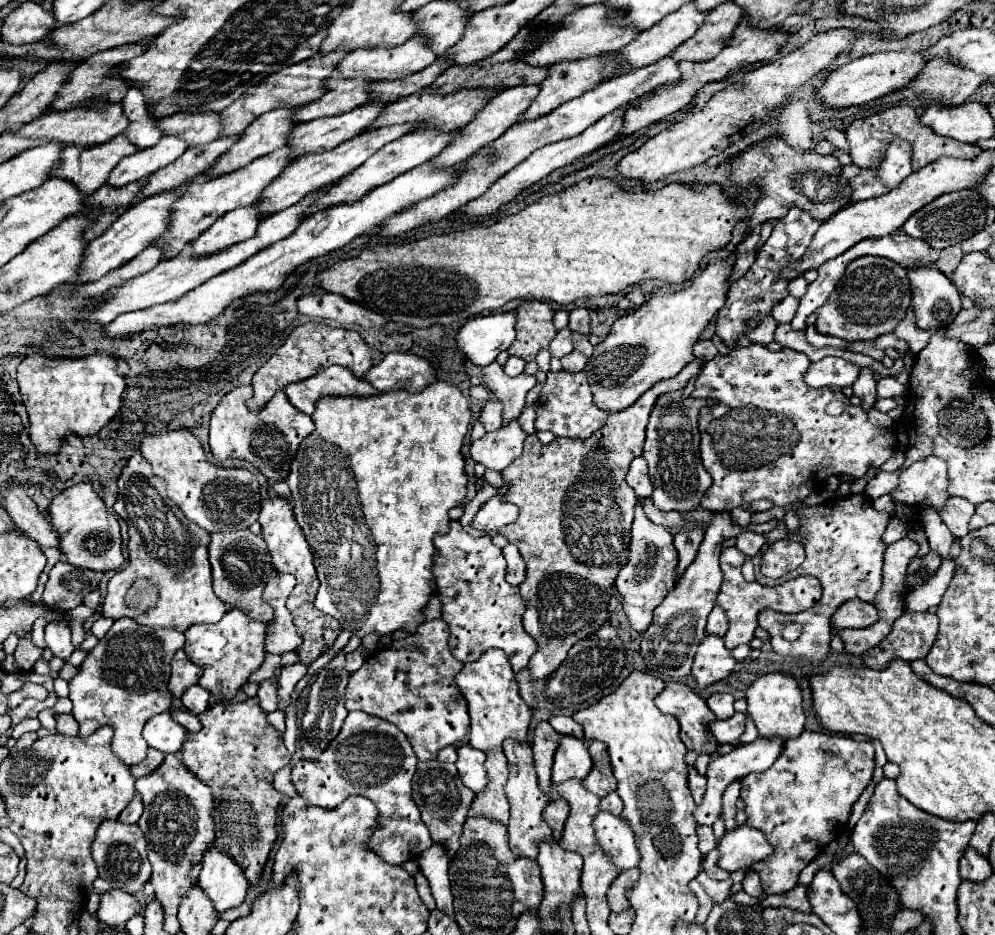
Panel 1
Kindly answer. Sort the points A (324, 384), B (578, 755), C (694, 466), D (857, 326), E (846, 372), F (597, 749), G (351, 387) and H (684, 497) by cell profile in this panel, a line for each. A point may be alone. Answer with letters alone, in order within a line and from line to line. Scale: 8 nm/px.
A G
B
C H
D
E
F

